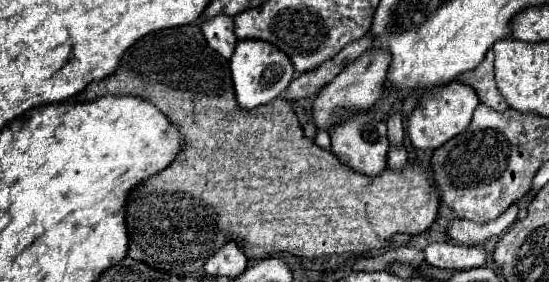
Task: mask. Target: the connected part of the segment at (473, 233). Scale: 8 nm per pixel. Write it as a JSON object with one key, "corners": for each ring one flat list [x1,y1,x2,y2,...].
{"corners":[[511,205,511,209,507,209,501,217,497,217,495,221,491,221,487,225,475,225,475,223,465,221,465,219,451,219,447,233,451,239,455,239,463,245,473,245,473,243,485,241,489,237,501,235,517,219,517,211,519,209,515,205]]}

